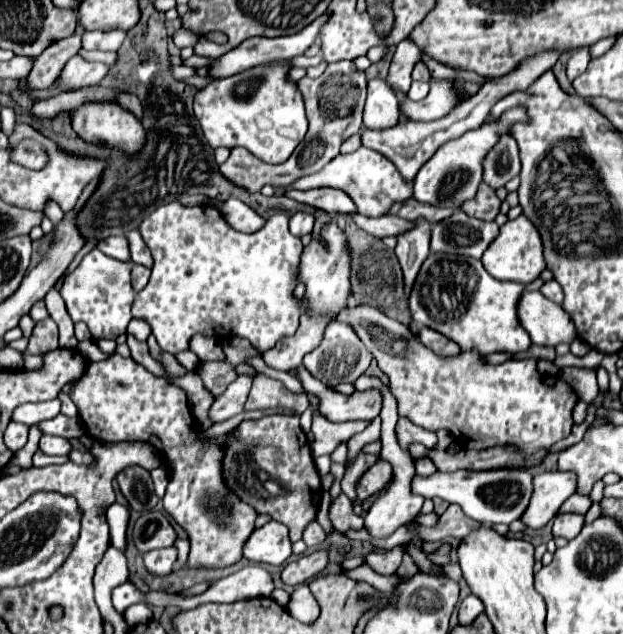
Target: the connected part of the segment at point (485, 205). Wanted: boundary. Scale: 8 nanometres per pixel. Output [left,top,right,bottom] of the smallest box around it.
[461,183,501,221]

